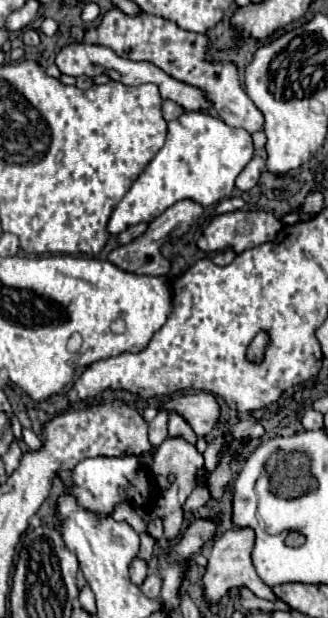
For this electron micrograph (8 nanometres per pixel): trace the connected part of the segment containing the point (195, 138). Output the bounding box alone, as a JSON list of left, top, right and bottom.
[109,112,253,234]

